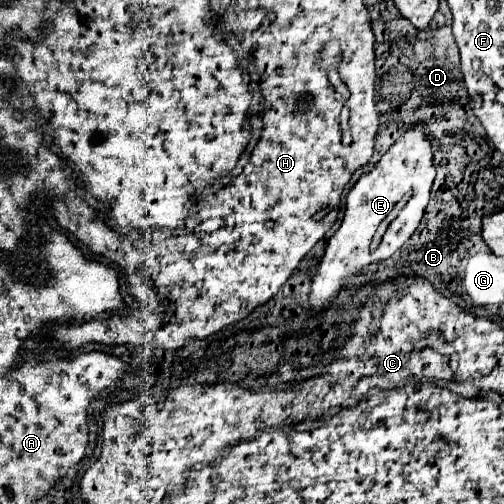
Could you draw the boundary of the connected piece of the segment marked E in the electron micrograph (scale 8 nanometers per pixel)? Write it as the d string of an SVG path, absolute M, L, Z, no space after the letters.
M417 124L403 132L403 136L381 156L377 166L355 182L347 196L345 218L339 230L331 236L325 256L313 278L311 308L315 310L315 316L309 318L311 332L315 332L315 326L319 324L317 314L333 302L345 280L353 278L359 270L373 262L387 260L411 238L429 202L433 178L435 166L429 132L423 124Z

